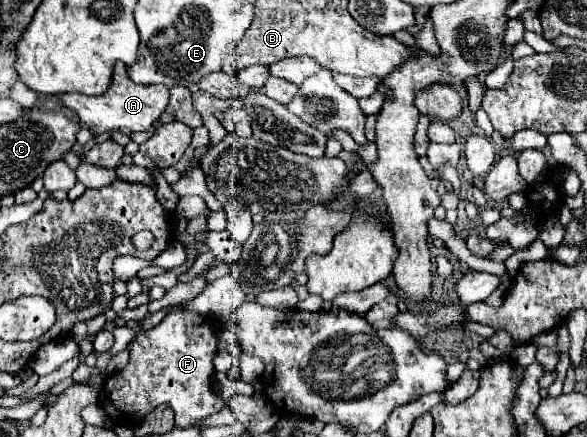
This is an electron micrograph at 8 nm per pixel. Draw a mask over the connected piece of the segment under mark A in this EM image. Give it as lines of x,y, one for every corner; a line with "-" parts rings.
124,63
114,65
114,77
112,85
104,95
90,97
90,95
78,95
78,93
66,93
62,95
62,103
76,111
80,117
80,133
78,143
84,145
92,141
94,137
110,131
110,129
132,129
132,131
148,131
154,121
160,119
168,105
168,93
170,89
164,85
138,85
128,77
128,67

